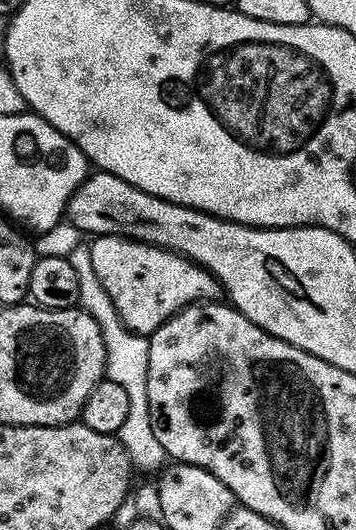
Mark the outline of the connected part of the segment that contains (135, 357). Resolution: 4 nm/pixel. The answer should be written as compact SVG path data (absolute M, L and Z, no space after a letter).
M87 247L68 250L67 256L71 267L75 267L75 276L79 278L80 308L84 309L87 315L91 315L91 319L95 319L95 323L99 323L99 331L103 335L105 377L119 383L119 387L123 387L123 391L127 391L129 410L119 439L123 443L130 461L138 470L157 468L160 470L166 464L167 454L163 451L163 443L159 443L159 439L155 439L155 427L151 427L151 411L147 399L148 336L144 333L131 331L123 323L123 319L119 319L119 311L115 311L115 303L111 303L111 295L107 295L107 291L103 291L103 283L99 283L99 278L95 275L95 267L91 267L91 251Z

